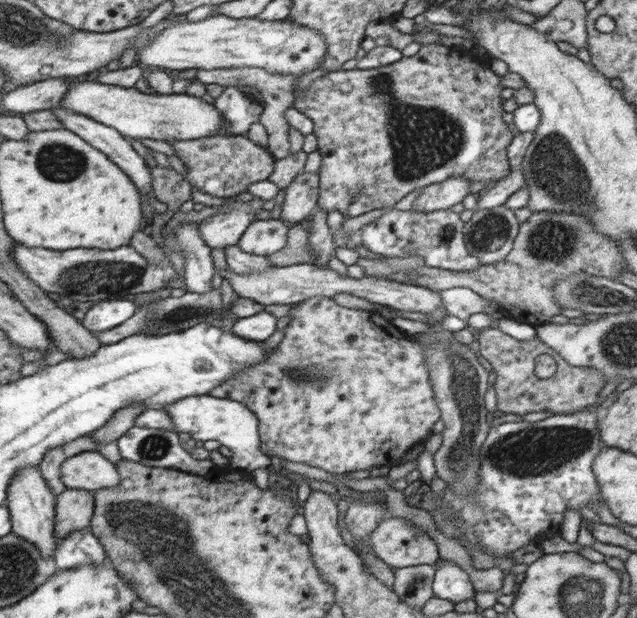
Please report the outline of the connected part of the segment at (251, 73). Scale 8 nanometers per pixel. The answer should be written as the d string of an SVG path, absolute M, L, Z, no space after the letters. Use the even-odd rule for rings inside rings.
M242 67L215 70L196 70L194 76L198 82L205 84L218 84L227 87L232 85L246 85L257 88L263 94L263 109L259 116L259 123L262 124L267 134L268 152L277 159L286 158L289 155L289 136L287 130L289 124L284 118L284 111L290 107L293 101L293 88L296 85L296 77L292 75L269 74L257 67Z

